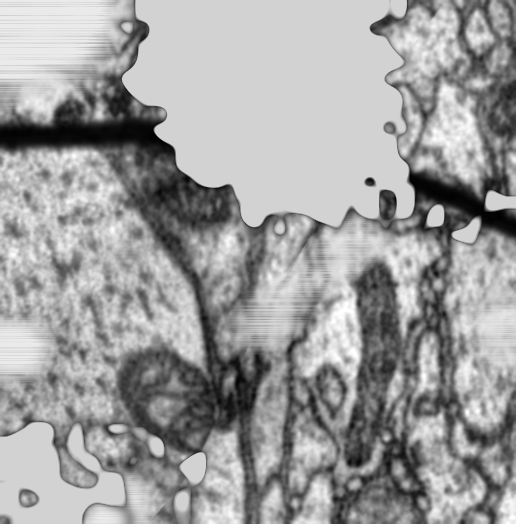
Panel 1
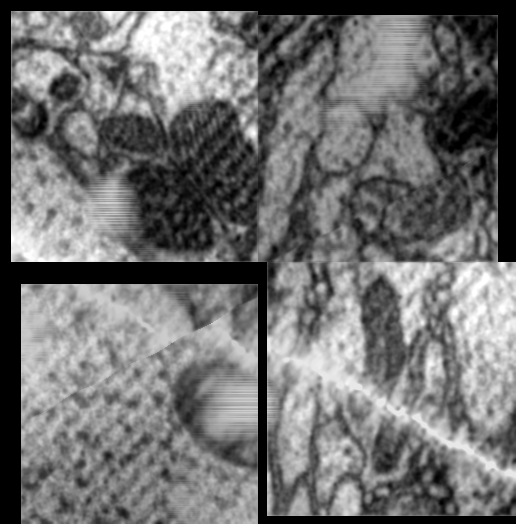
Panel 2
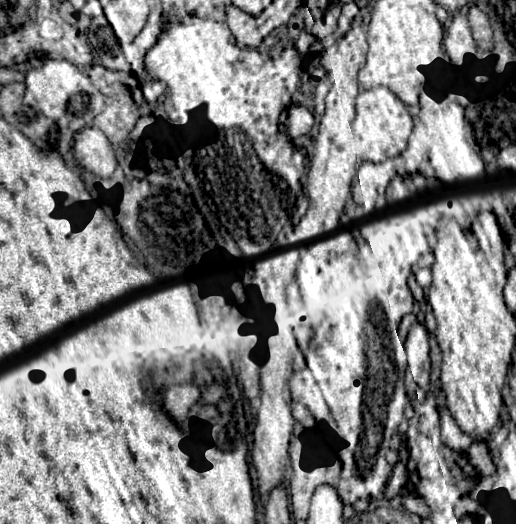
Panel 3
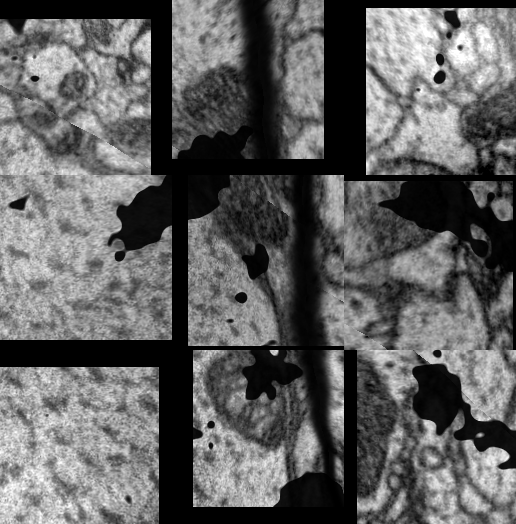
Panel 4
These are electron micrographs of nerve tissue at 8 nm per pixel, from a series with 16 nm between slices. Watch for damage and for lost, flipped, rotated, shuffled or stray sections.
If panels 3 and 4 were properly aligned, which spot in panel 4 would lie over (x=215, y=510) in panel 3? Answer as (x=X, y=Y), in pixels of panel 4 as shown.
(x=258, y=501)

